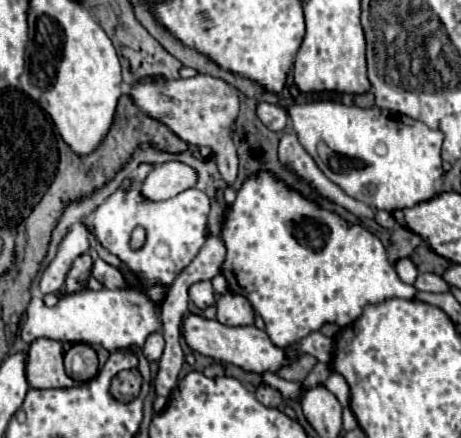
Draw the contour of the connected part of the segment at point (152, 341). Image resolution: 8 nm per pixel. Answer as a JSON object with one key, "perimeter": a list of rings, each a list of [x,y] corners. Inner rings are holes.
{"perimeter":[[[162,334],[148,336],[148,340],[144,344],[144,356],[148,358],[148,362],[158,362],[162,358],[162,352],[164,352],[164,338],[162,338]]]}

